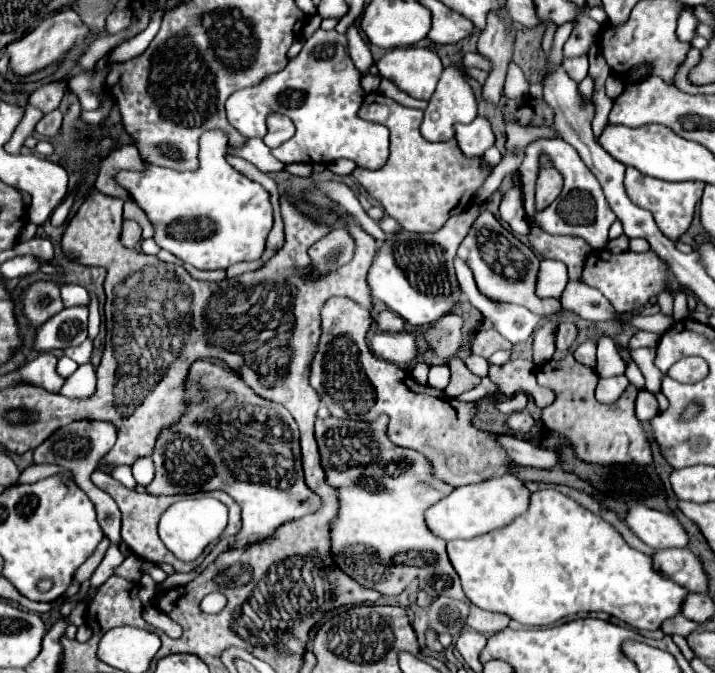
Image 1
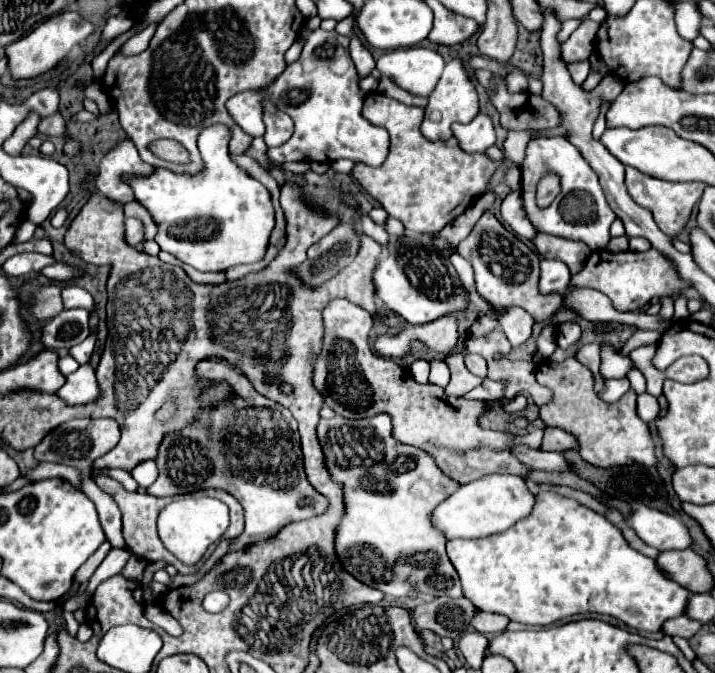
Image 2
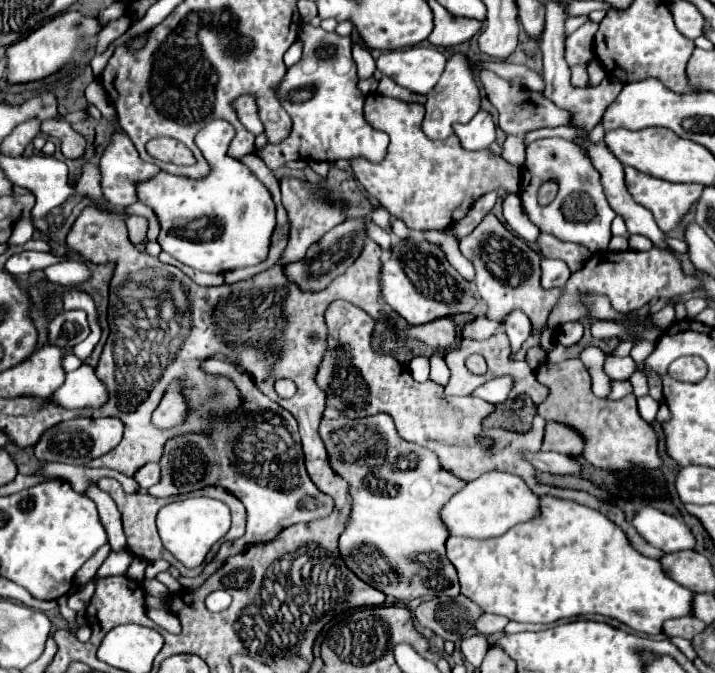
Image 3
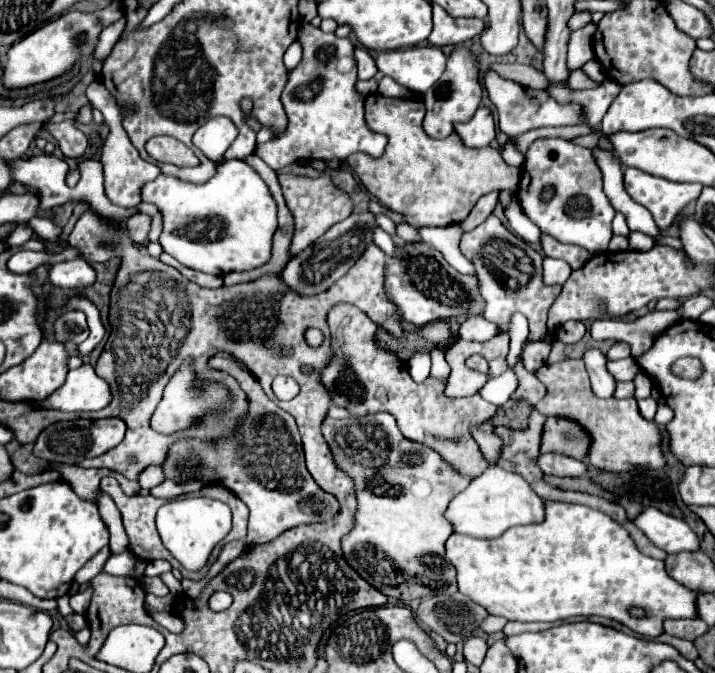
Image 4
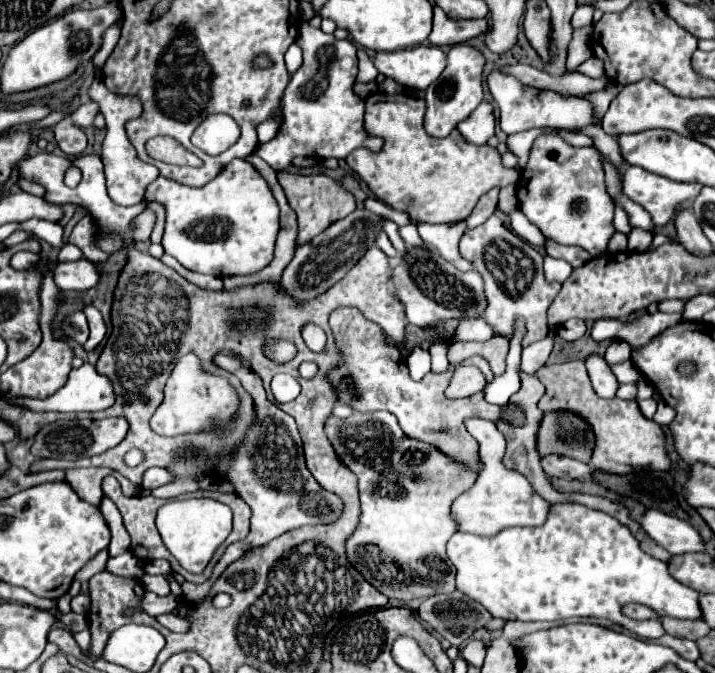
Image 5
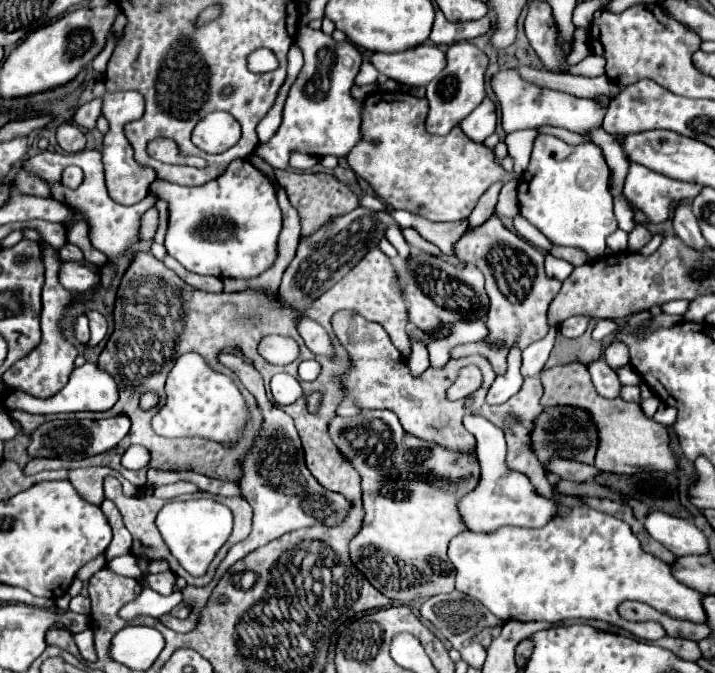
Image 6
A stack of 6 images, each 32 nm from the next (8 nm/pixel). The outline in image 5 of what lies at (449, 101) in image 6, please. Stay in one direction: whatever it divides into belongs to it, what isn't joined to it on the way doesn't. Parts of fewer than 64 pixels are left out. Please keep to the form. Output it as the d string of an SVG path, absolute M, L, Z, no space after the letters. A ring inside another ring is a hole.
M454 46L448 52L448 64L444 68L444 72L440 74L440 78L436 80L436 84L432 84L426 90L426 118L424 118L424 130L434 136L434 138L444 138L448 136L454 126L460 120L466 120L476 106L482 102L484 90L482 90L482 66L484 66L484 58L478 50L470 48L470 46Z

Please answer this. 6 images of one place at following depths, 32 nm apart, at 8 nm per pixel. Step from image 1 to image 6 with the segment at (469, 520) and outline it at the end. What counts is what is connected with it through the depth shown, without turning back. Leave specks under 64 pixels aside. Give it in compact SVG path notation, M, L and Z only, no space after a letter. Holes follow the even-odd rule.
M476 416L468 418L464 422L464 426L478 442L476 456L478 456L478 462L482 468L480 482L476 484L476 488L472 492L468 492L466 496L462 496L456 504L466 530L488 534L488 532L496 532L502 526L528 526L528 528L544 526L556 514L556 504L546 500L544 496L538 496L536 490L532 488L530 480L524 474L510 470L506 466L504 432L500 428L496 428L492 422L488 422L484 418L476 418Z

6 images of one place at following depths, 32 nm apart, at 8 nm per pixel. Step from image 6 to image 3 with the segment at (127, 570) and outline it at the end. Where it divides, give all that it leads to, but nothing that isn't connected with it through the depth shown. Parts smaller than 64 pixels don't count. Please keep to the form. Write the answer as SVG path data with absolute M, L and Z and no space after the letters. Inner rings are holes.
M118 550L118 552L110 552L110 556L104 560L104 564L98 568L96 578L104 578L104 576L112 576L112 574L124 574L128 564L132 560L132 554L128 550Z

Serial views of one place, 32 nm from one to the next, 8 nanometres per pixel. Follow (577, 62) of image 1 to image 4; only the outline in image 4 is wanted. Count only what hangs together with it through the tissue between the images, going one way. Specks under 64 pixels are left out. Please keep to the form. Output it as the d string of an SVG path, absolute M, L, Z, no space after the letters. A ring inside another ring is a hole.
M576 68L576 70L570 72L568 86L570 86L572 90L582 90L582 88L594 88L594 86L598 86L598 84L594 84L594 82L584 74L582 68Z

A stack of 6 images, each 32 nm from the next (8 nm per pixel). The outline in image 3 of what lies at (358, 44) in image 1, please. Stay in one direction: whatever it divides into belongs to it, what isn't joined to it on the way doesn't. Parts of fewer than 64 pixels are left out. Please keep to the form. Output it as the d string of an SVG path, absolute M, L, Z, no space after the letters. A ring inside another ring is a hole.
M352 42L352 58L356 62L356 68L358 68L358 76L360 78L372 76L372 72L376 70L376 64L374 64L374 58L368 52L368 48L360 46L358 42Z

